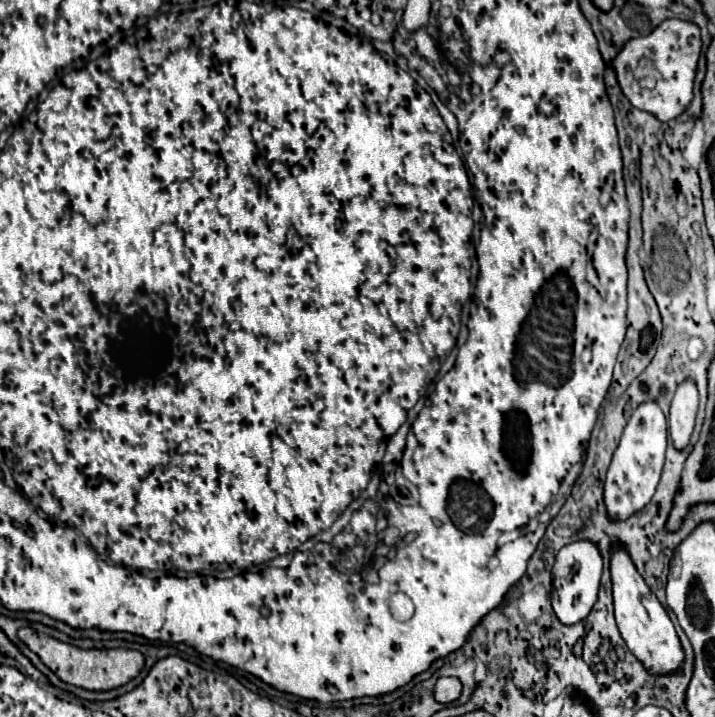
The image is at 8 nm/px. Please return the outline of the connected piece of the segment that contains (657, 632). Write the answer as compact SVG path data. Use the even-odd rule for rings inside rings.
M622 542L612 544L610 552L610 574L612 574L612 594L614 594L614 610L618 630L628 644L630 652L646 666L650 674L666 674L682 666L684 650L676 636L674 624L668 618L664 606L658 602L654 592L638 574L626 546Z

